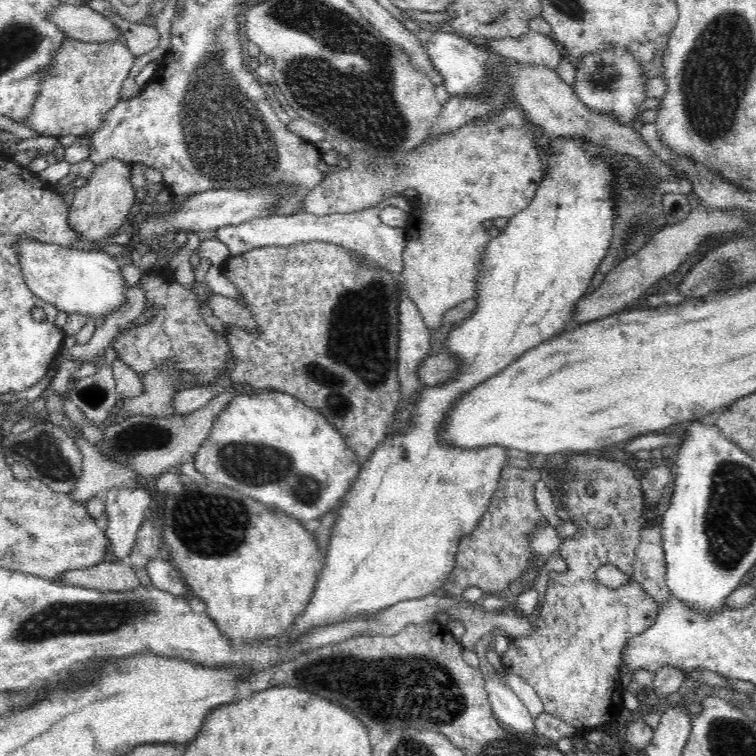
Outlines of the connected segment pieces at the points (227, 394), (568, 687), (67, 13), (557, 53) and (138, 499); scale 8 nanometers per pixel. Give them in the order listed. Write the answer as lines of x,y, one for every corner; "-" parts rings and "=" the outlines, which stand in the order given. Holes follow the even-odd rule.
228,385
227,390
216,396
206,407
194,410
185,415
163,416
134,415
124,419
123,422
109,424
103,431
102,440
96,446
105,454
106,458
129,464
137,476
142,478
158,478
164,472
175,470
175,466
194,460
196,451
208,438
214,419
222,412
234,398
244,392
252,390
242,386
=
592,451
574,452
569,463
563,467
558,466
556,489
556,503
560,508
569,510
573,522
579,528
574,538
567,538
556,552
556,556
564,558
569,569
563,573
550,571
545,579
547,586
541,608
546,608
546,628
542,626
536,636
513,638
501,656
501,664
506,671
521,676
534,688
545,712
574,726
578,734
583,736
594,728
604,728
606,722
612,723
623,710
623,689
619,673
623,647
630,638
654,624
659,608
646,589
632,578
634,556
641,541
645,520
642,514
644,496
636,472
630,470
624,459
599,458
592,455
-
588,483
594,486
594,491
589,492
-
604,564
615,564
631,580
616,589
601,584
596,579
596,572
=
60,3
51,10
49,20
55,22
64,34
74,40
122,42
123,32
116,30
114,22
88,7
87,4
74,6
=
528,30
520,38
500,38
500,40
489,40
489,47
494,56
520,62
524,65
538,67
544,65
558,70
562,51
554,40
548,35
=
133,484
112,488
106,496
107,526
104,529
109,541
108,548
118,563
127,561
152,498
148,490
135,488

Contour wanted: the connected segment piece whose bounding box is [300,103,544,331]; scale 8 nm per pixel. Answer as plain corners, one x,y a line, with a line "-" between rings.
514,103
494,120
482,123
474,118
456,132
450,132
448,136
436,138
432,142
423,142
408,154
394,158
377,158
366,152
352,150
348,154
347,161
349,168
331,169
322,178
322,182
307,193
300,211
318,215
356,212
375,206
383,199
402,193
407,188
416,189
417,206
414,211
419,217
414,220
410,218
408,228
418,232
418,236
414,234
412,240
407,242
404,249
404,268
396,280
408,293
412,303
418,307
429,331
438,330
443,325
445,318
443,315
451,307
477,296
479,288
477,271
487,252
486,244
493,238
482,222
494,218
511,218
522,212
534,198
544,176
540,152
536,148
530,123
524,112

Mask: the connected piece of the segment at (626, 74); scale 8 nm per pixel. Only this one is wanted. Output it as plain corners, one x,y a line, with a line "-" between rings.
610,46
591,52
580,61
573,61
575,68
575,83
572,91
578,95
584,105
612,115
620,125
636,126
640,123
640,116
644,112
642,102
646,98
644,83
648,66
642,67
636,57
630,55
621,46

